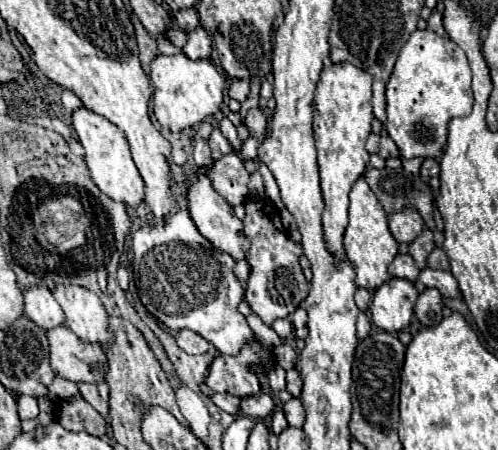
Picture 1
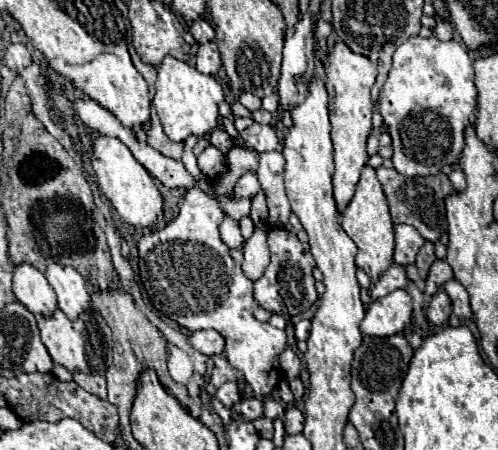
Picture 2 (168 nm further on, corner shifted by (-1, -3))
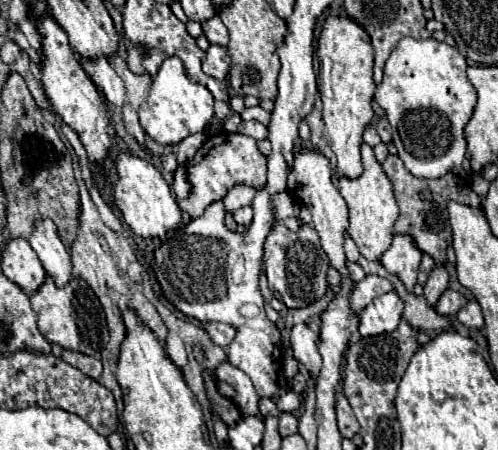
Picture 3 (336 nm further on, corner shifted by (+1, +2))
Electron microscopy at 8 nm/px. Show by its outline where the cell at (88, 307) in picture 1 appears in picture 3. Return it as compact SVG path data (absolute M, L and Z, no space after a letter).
M52 219L34 221L34 231L28 241L38 253L46 273L56 281L58 287L64 287L72 279L72 263Z

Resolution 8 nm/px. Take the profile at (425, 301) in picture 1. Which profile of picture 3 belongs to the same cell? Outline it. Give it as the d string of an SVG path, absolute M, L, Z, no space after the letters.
M446 289L444 295L438 299L438 303L436 303L434 309L440 315L456 315L460 311L460 307L464 307L464 303L468 303L468 299L462 293L452 291L452 289Z

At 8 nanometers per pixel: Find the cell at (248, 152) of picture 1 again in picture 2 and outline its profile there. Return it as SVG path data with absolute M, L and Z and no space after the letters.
M244 172L242 178L234 186L236 196L242 196L242 198L252 198L258 190L260 190L260 184L258 184L254 172Z

